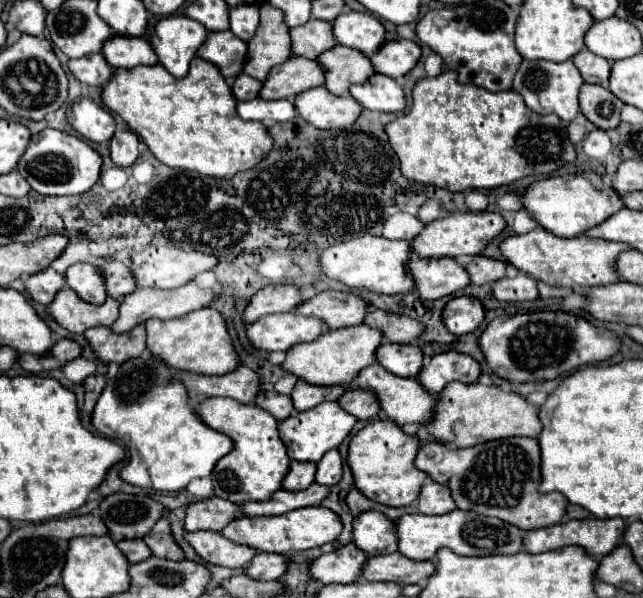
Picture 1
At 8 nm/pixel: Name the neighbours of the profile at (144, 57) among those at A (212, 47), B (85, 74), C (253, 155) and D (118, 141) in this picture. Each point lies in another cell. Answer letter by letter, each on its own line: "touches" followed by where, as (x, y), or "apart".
A: apart
B: touches (107, 62)
C: touches (135, 66)
D: apart

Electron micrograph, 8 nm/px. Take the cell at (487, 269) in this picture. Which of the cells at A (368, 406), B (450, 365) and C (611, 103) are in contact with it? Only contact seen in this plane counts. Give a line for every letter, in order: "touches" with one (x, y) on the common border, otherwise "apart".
A: apart
B: apart
C: apart

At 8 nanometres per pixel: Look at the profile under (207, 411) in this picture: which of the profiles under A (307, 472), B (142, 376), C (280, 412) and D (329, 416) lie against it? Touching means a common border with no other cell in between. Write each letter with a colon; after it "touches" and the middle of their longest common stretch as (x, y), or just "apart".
A: touches (285, 474)
B: touches (218, 432)
C: touches (267, 411)
D: touches (282, 441)

